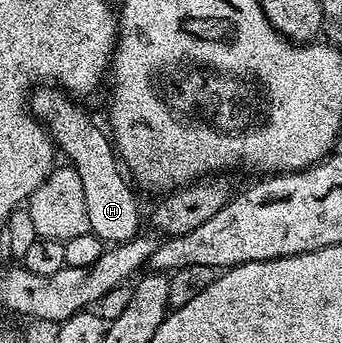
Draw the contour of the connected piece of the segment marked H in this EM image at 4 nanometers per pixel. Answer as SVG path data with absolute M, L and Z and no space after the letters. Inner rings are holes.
M57 85L35 86L28 102L30 114L46 128L55 148L70 158L67 159L69 166L80 173L80 185L84 185L84 205L88 205L89 234L95 235L106 245L117 245L139 234L138 222L141 219L143 222L144 215L138 212L135 188L128 182L107 132L103 128L102 132L86 116L85 109L78 104L81 102L75 96Z

